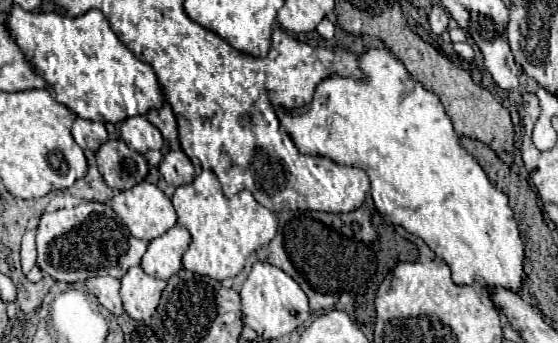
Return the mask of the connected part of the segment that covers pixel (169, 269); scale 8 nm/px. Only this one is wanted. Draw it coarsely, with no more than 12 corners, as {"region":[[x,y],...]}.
{"region":[[175,225],[153,239],[141,259],[147,275],[169,279],[181,271],[191,245]]}

